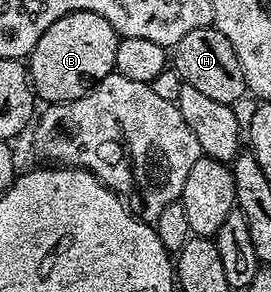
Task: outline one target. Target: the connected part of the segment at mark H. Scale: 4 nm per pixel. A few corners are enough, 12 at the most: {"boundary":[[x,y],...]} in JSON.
{"boundary":[[215,27],[171,48],[182,84],[214,102],[246,95],[243,66]]}

